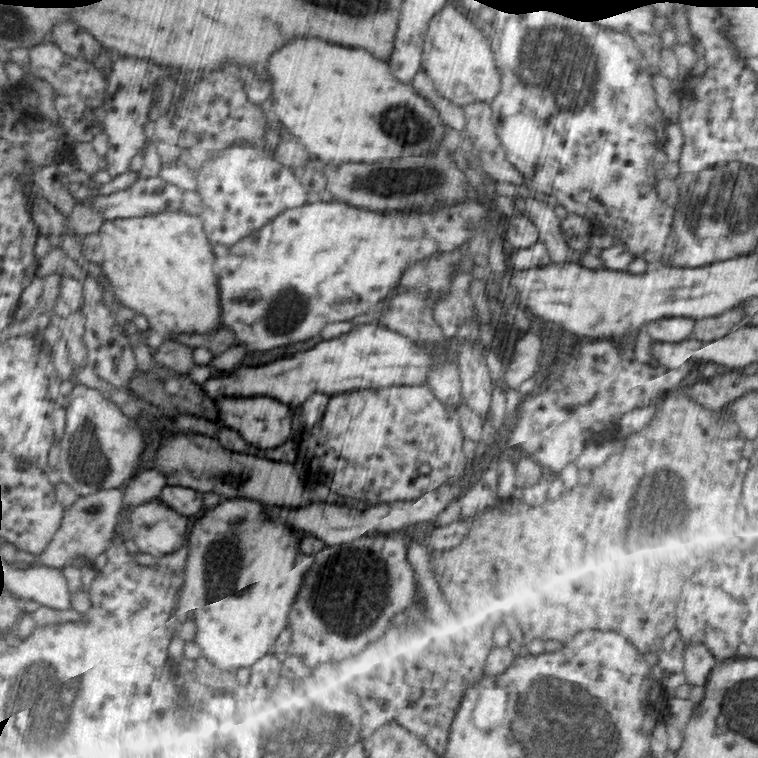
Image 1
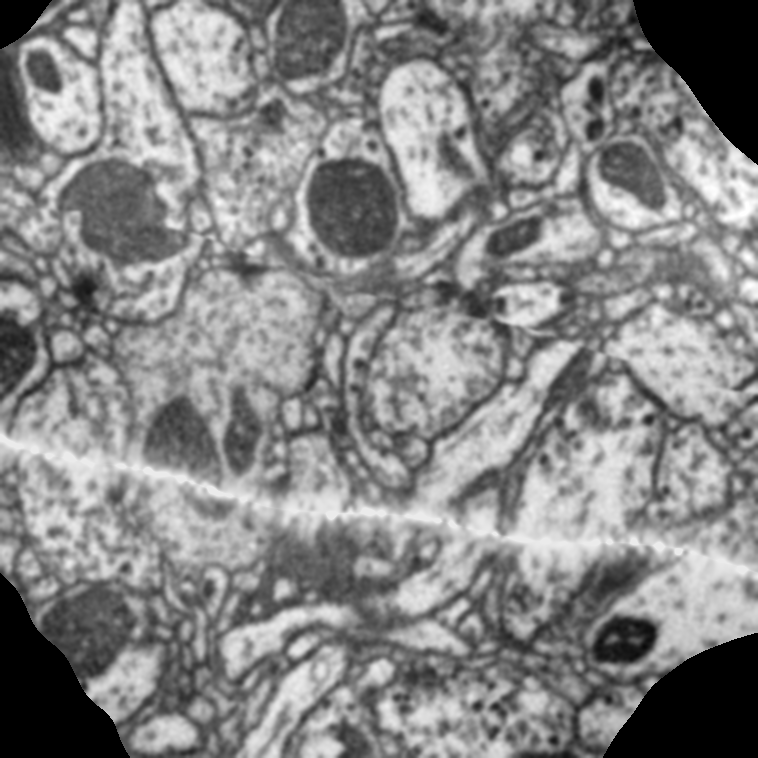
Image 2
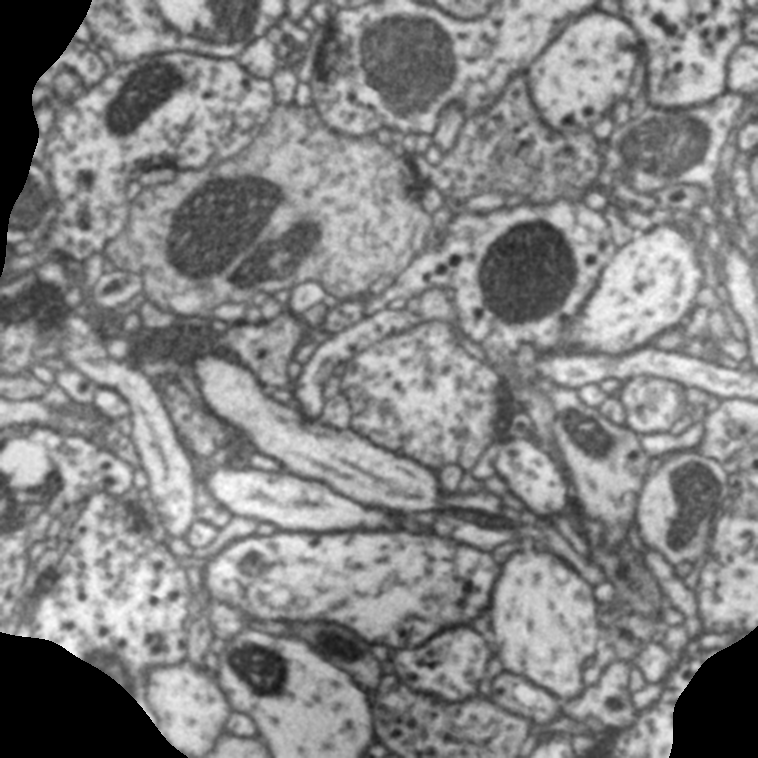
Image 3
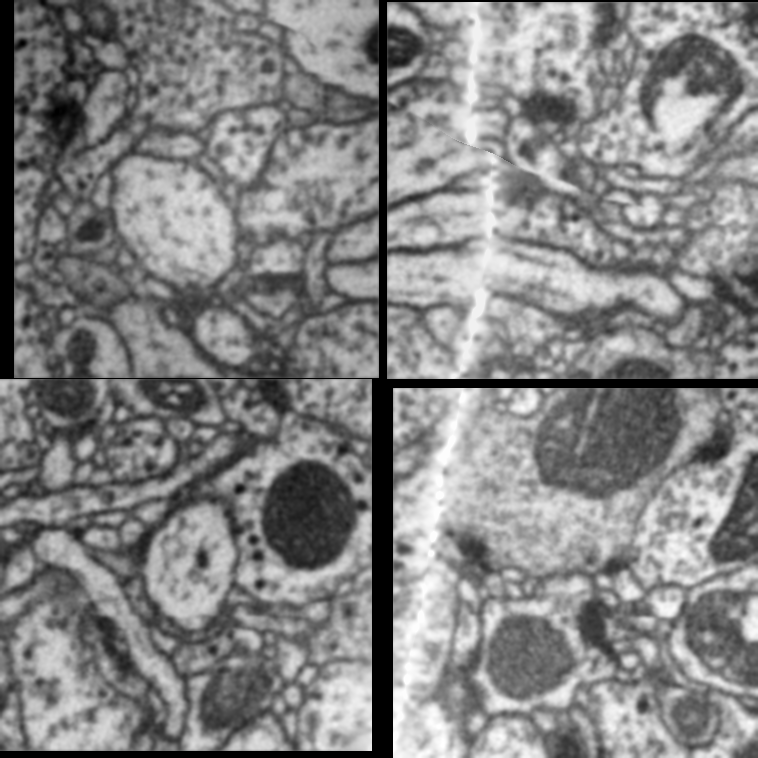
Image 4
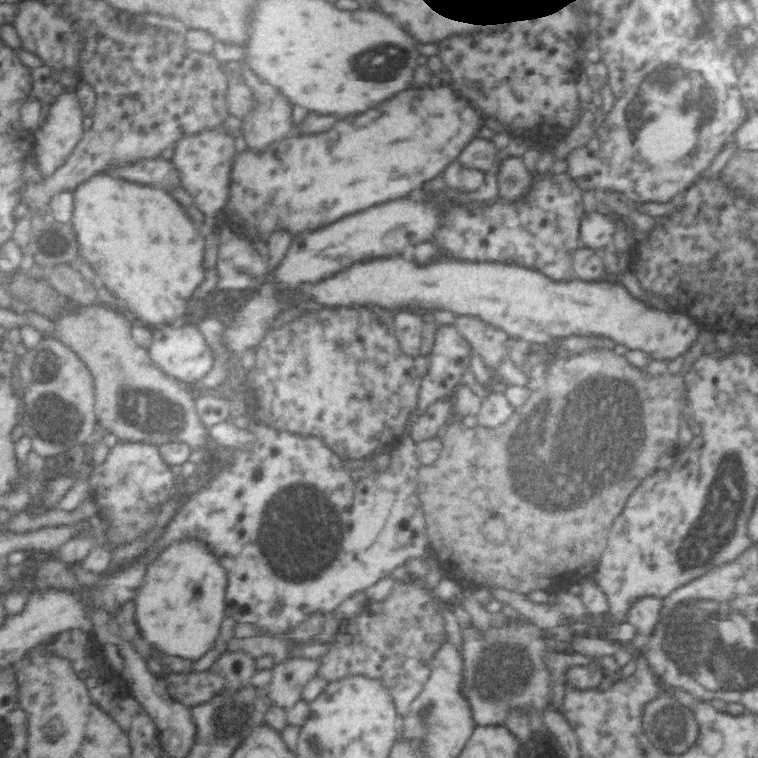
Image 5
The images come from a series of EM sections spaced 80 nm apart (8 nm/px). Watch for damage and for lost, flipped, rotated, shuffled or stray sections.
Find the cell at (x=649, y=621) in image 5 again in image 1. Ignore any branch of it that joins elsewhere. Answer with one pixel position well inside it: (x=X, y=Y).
(x=699, y=660)

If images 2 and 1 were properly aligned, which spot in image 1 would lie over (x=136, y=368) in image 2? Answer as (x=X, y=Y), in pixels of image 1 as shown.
(x=655, y=610)

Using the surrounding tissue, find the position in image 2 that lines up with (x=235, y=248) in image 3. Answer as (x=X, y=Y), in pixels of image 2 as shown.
(x=215, y=458)

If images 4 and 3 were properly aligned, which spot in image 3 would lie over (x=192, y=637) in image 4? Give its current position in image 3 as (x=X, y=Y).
(x=683, y=213)

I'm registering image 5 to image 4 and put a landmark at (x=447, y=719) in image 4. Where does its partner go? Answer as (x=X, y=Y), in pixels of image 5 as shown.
(x=426, y=737)

